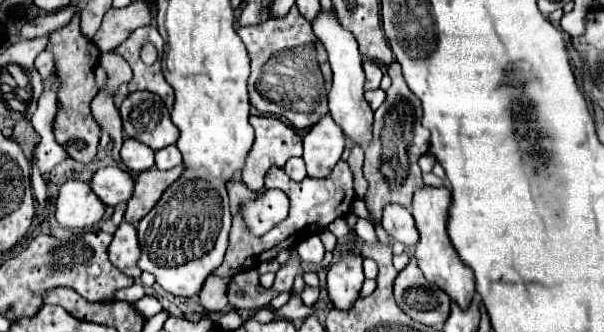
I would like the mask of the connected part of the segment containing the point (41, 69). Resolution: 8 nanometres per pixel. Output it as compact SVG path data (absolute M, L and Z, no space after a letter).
M43 50L43 52L37 56L35 68L37 68L37 72L41 74L43 80L47 80L47 78L53 74L53 60L51 60L51 54L49 54L47 50Z

